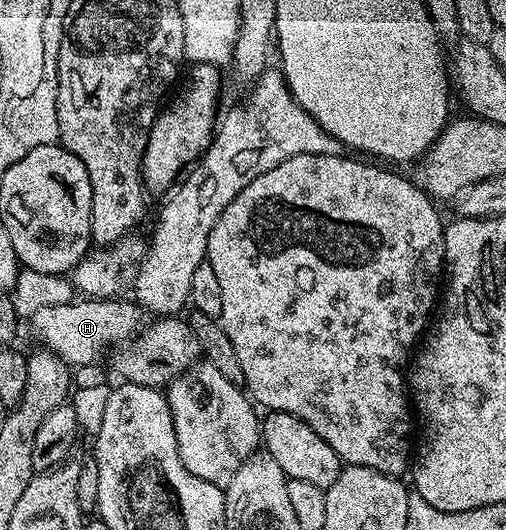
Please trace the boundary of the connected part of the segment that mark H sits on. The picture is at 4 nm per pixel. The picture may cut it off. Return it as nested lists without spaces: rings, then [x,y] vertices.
[[[119,297],[114,298],[89,298],[87,300],[74,300],[70,304],[57,304],[54,308],[42,308],[34,312],[30,320],[32,334],[37,338],[43,349],[57,354],[69,367],[85,366],[91,362],[100,362],[101,359],[113,348],[125,343],[130,338],[136,337],[141,329],[140,314],[142,310],[135,301],[120,302]]]

